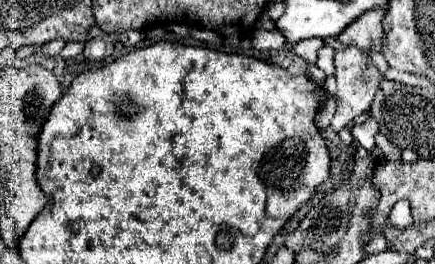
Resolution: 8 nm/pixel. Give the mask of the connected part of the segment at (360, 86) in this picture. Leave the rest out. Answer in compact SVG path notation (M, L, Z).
M354 45L342 49L342 51L336 51L336 57L334 57L334 67L336 67L336 83L338 83L338 107L336 107L336 113L334 113L334 119L332 119L332 129L334 131L340 131L346 127L348 121L352 121L354 117L358 117L360 113L364 113L372 99L374 99L374 93L378 89L378 83L382 81L382 75L378 73L378 69L374 67L370 55Z

